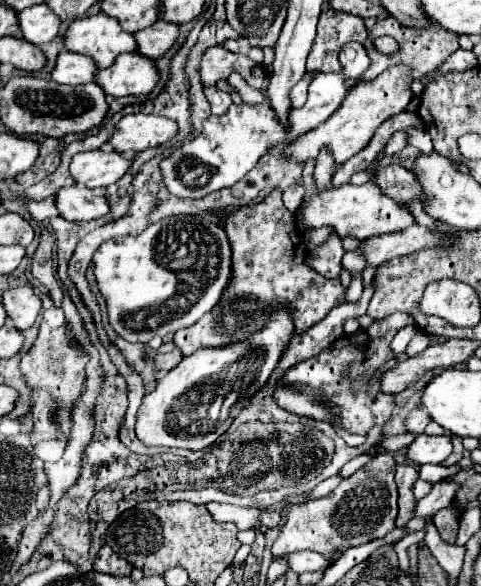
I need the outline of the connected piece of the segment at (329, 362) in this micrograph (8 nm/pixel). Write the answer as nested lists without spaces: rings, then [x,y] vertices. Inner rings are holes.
[[[407,312],[391,314],[383,320],[375,320],[367,328],[359,328],[351,336],[335,340],[319,356],[295,364],[277,380],[273,392],[275,404],[291,414],[329,422],[349,434],[367,436],[373,426],[383,426],[393,414],[395,398],[393,394],[385,394],[379,390],[379,374],[383,372],[387,362],[395,358],[391,350],[393,336],[407,324],[415,324],[413,316],[409,316]],[[357,378],[361,378],[365,384],[359,390],[351,390],[351,384]]]

